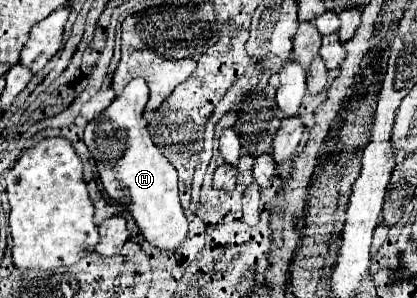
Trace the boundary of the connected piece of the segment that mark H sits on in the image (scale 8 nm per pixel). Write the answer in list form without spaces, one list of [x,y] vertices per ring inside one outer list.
[[[133,79],[127,83],[123,93],[119,93],[101,115],[87,123],[85,145],[97,161],[107,195],[131,211],[151,245],[173,251],[187,237],[187,219],[179,203],[177,171],[153,143],[147,121],[143,119],[147,101],[149,87],[145,79]]]

